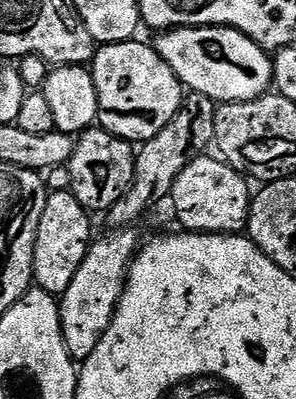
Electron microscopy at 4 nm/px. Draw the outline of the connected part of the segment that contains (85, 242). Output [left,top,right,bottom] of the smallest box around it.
[33,191,94,295]

